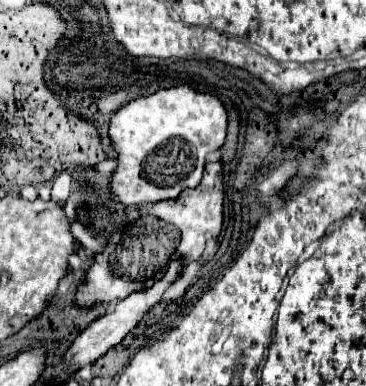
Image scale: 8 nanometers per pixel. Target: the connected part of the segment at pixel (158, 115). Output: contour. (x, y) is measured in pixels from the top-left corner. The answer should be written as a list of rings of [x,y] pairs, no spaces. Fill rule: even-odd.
[[[189,85],[161,89],[121,107],[109,123],[109,141],[117,167],[109,179],[111,199],[121,205],[175,199],[183,189],[197,187],[205,157],[217,151],[227,133],[227,111],[211,93],[197,93]]]

